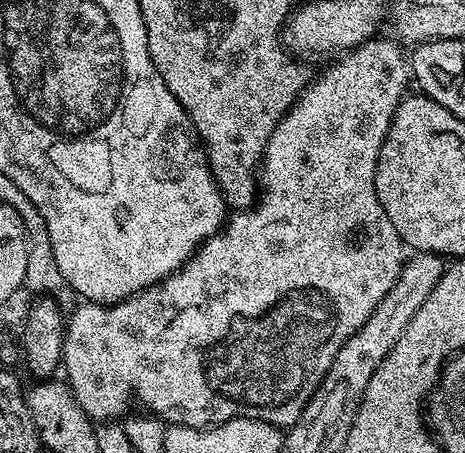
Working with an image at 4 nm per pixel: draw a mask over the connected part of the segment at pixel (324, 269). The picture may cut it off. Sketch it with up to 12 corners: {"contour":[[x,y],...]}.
{"contour":[[395,39],[315,77],[178,272],[80,302],[93,422],[287,430],[406,245]]}

